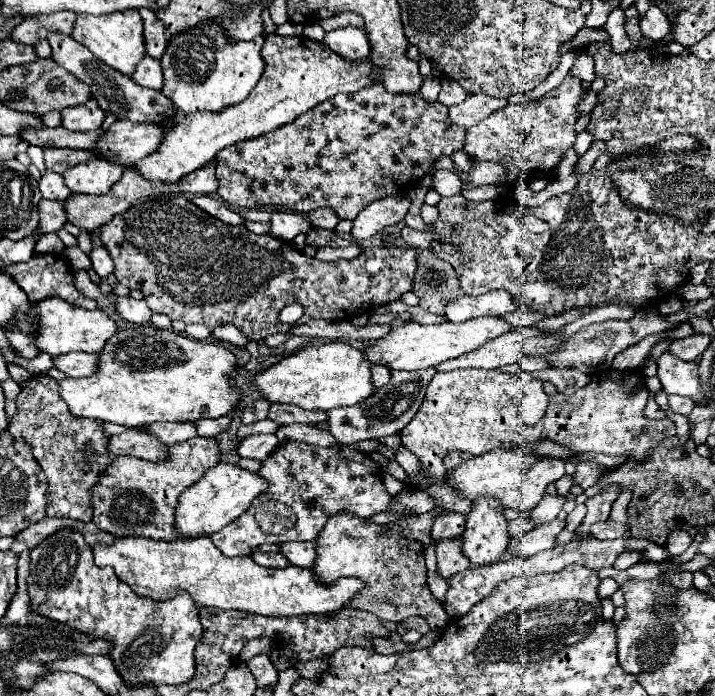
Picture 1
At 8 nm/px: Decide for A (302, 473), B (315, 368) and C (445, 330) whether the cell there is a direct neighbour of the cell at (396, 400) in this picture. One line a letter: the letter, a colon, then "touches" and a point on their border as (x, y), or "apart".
A: touches (345, 445)
B: touches (353, 404)
C: touches (414, 369)

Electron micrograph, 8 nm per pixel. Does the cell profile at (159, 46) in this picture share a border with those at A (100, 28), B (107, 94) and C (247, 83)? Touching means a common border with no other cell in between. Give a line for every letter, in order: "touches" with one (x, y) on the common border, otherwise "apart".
A: touches (143, 31)
B: apart
C: touches (165, 49)

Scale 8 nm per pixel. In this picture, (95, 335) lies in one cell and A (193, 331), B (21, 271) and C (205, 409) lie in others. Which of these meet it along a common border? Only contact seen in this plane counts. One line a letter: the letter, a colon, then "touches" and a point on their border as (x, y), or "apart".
A: apart
B: touches (67, 301)
C: touches (108, 341)

